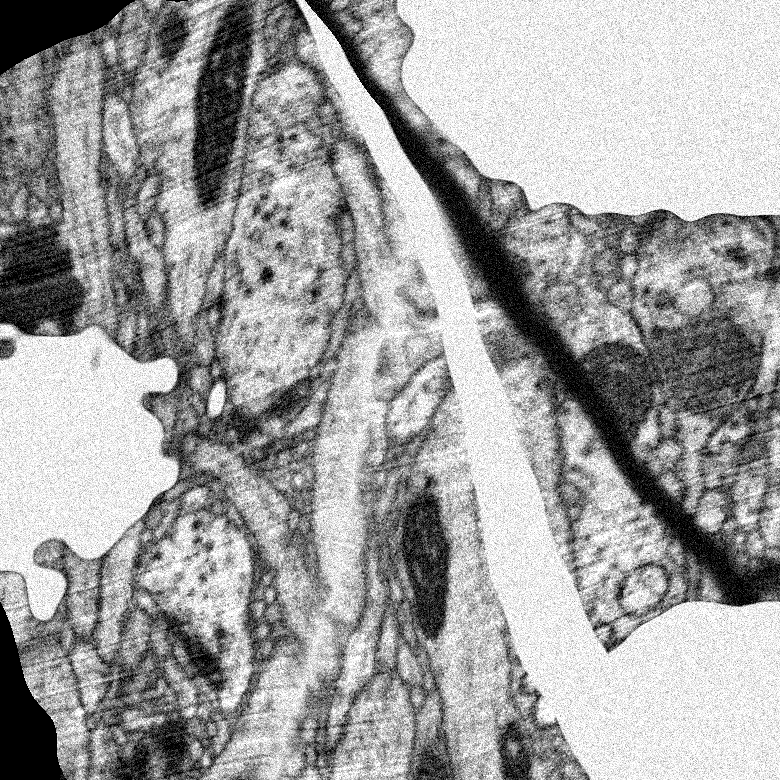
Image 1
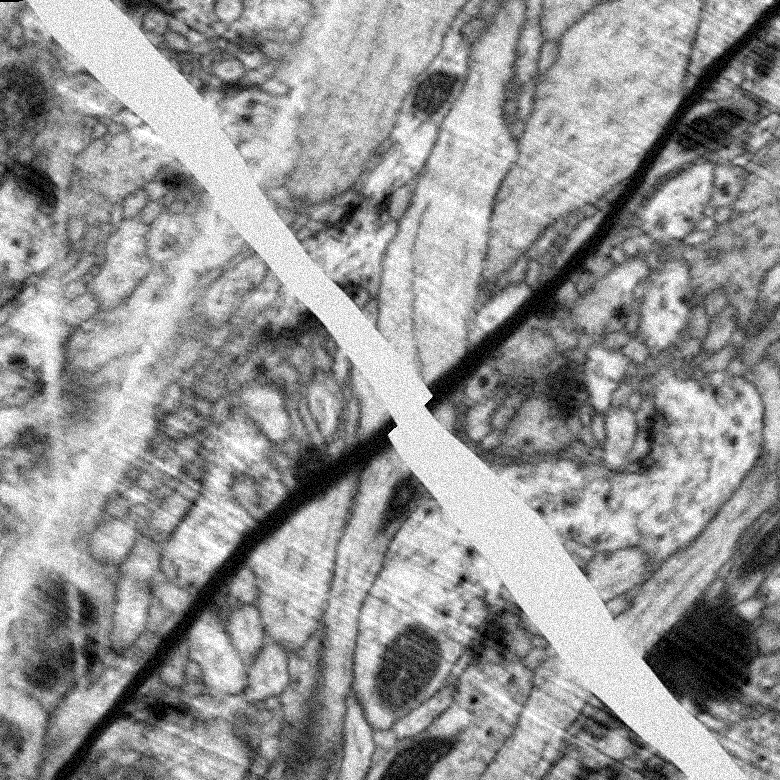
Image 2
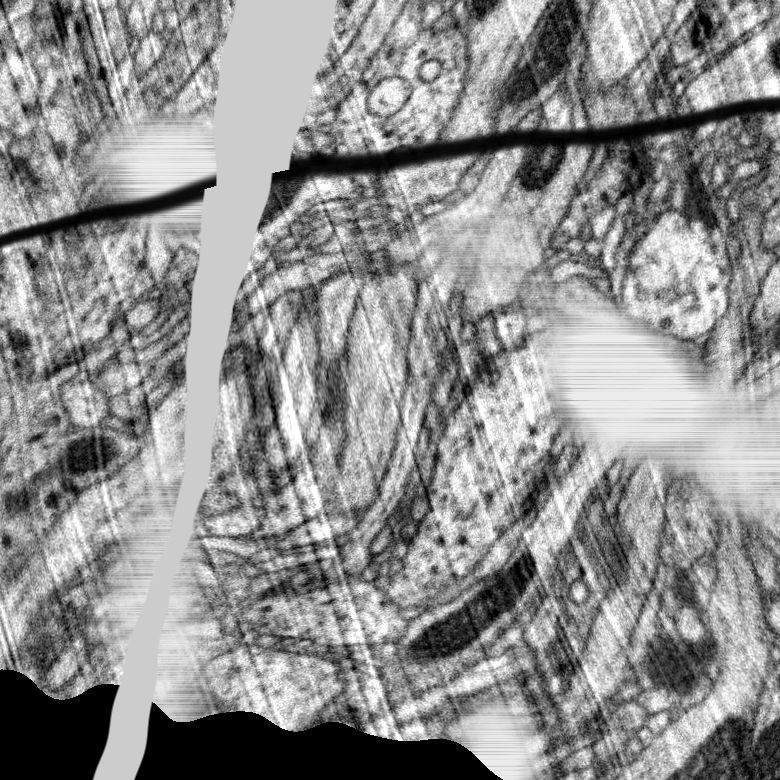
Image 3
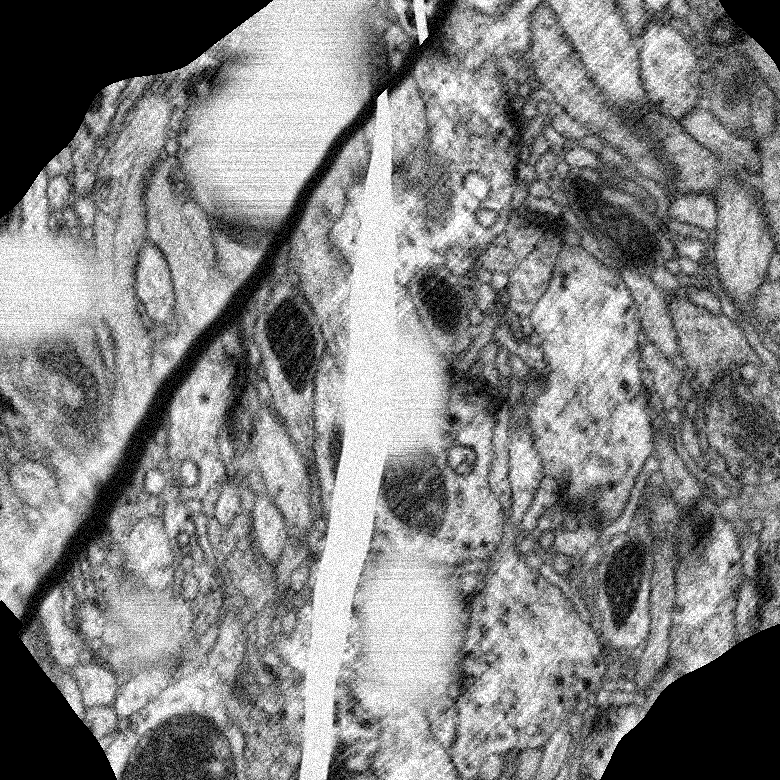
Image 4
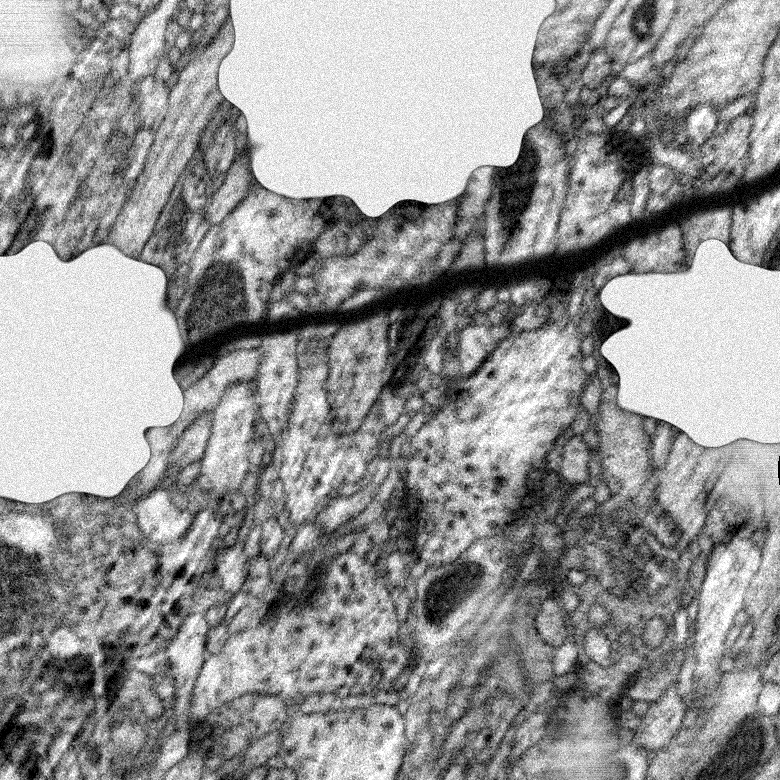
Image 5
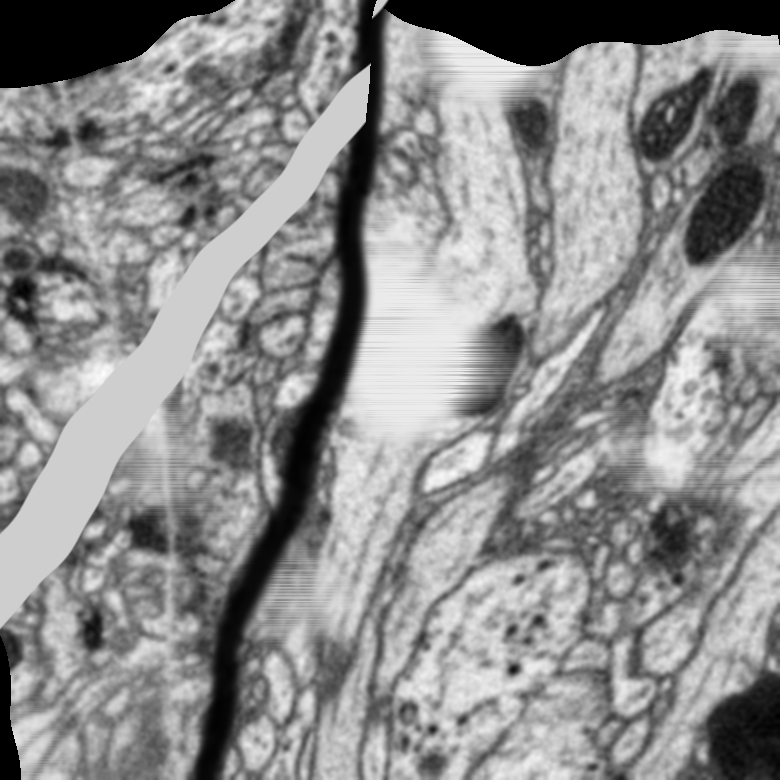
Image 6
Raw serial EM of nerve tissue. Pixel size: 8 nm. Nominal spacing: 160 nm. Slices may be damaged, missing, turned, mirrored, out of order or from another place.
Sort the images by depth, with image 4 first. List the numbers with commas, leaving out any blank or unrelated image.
4, 5, 3, 1, 6, 2

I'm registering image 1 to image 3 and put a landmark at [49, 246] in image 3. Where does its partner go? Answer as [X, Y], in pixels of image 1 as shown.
[739, 278]

